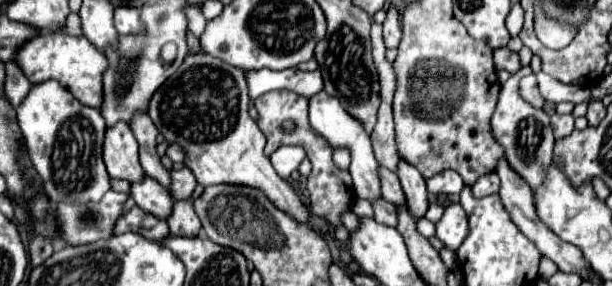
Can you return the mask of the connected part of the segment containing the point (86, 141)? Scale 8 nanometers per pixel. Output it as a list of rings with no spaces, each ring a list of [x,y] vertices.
[[[46,80],[30,88],[28,96],[16,108],[16,118],[32,164],[42,176],[46,196],[50,196],[52,202],[82,204],[84,200],[100,200],[104,192],[110,190],[110,176],[100,156],[106,122],[98,108],[80,104],[56,80]]]

